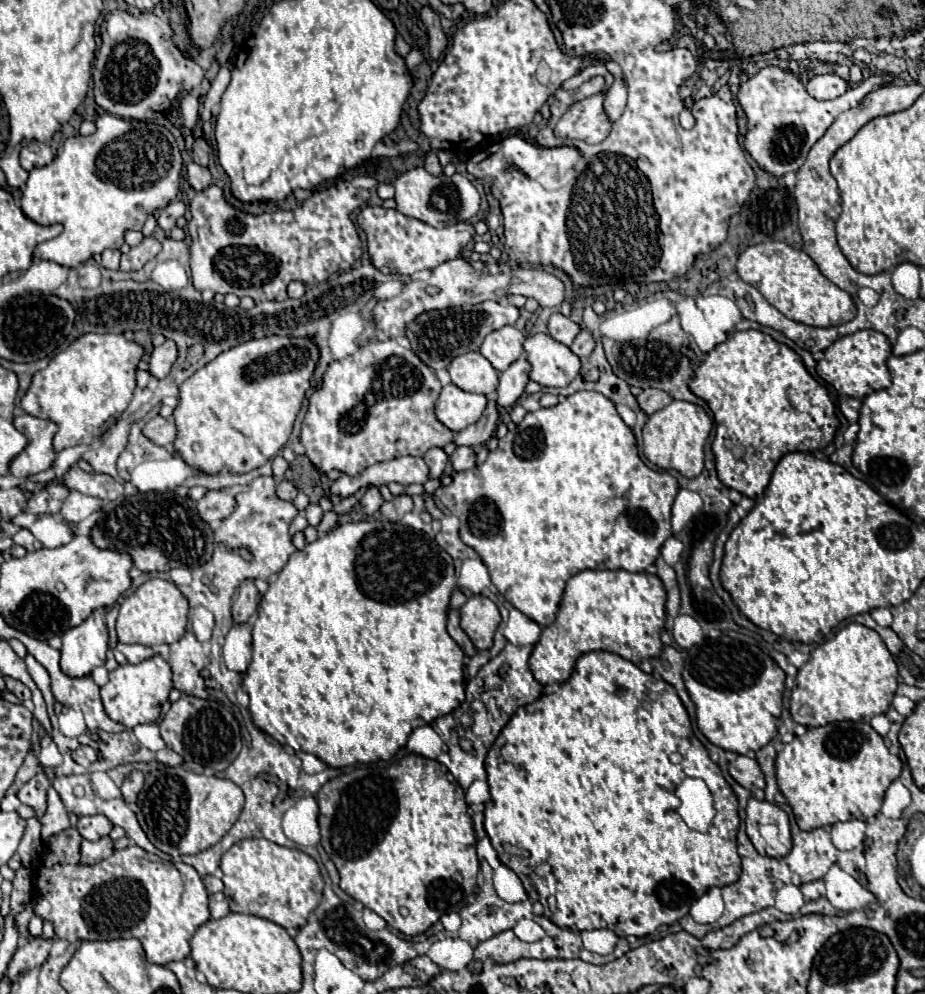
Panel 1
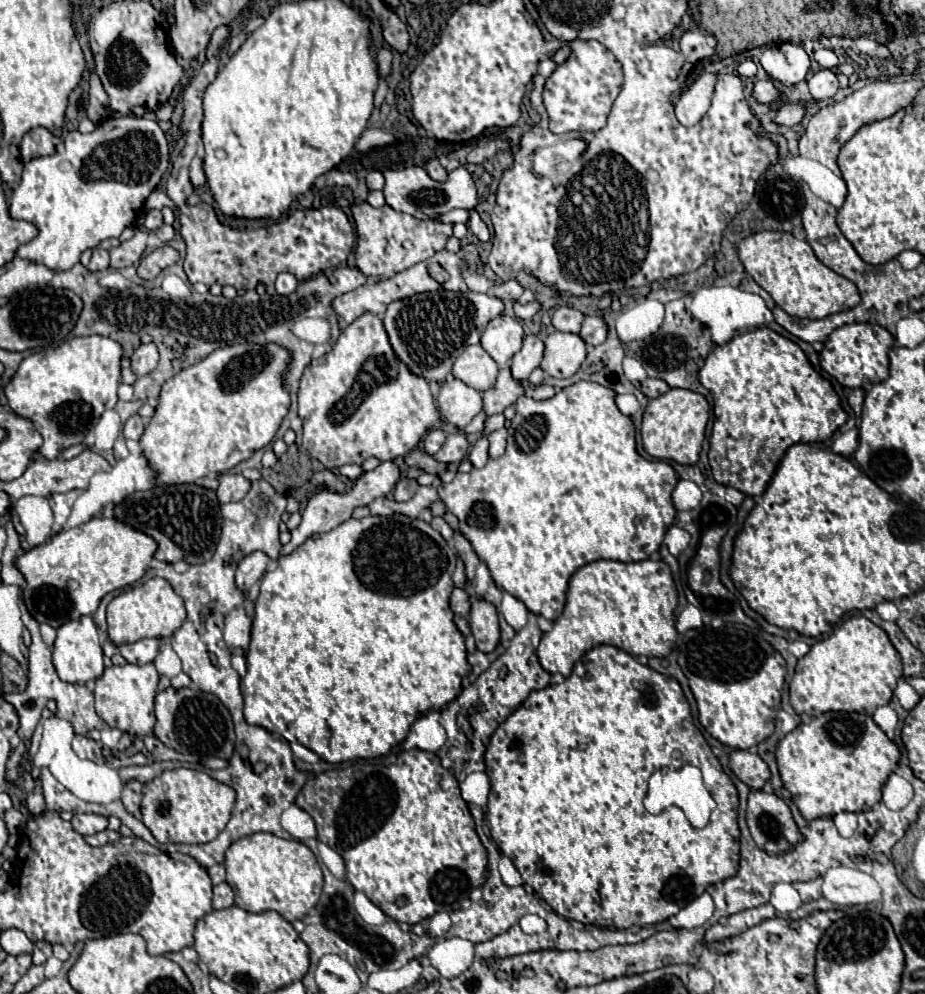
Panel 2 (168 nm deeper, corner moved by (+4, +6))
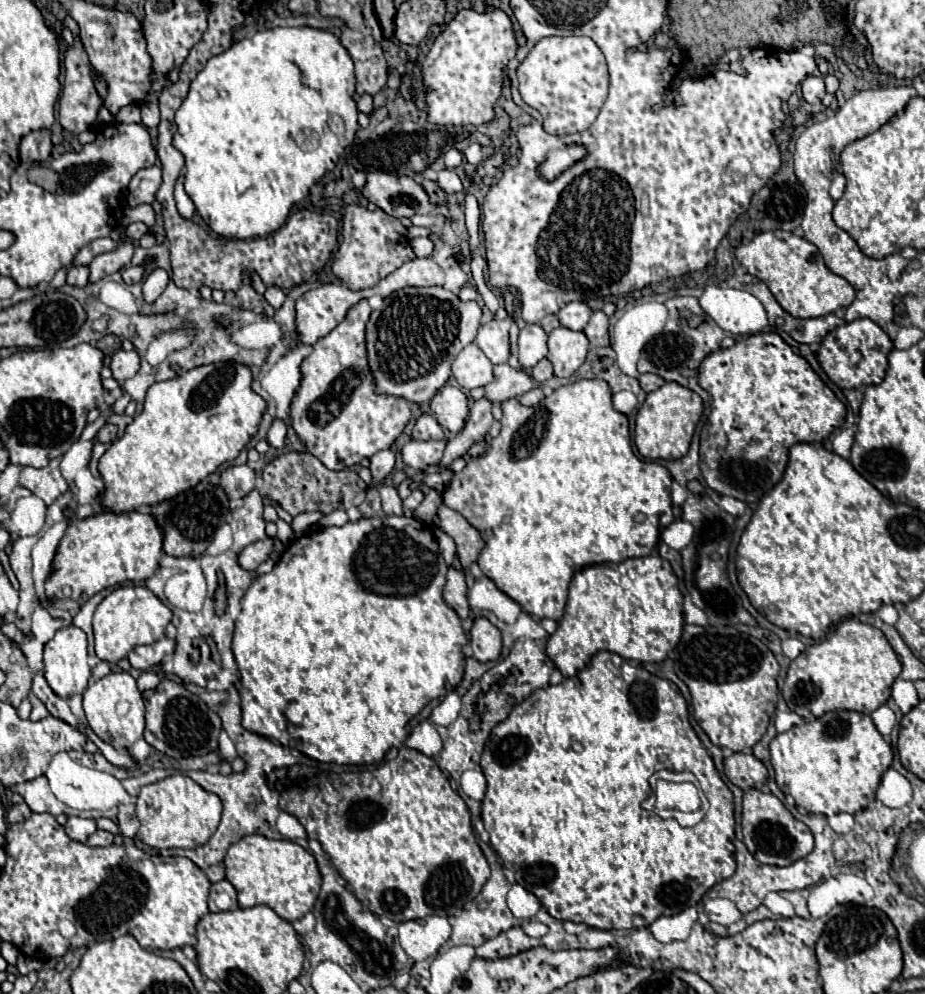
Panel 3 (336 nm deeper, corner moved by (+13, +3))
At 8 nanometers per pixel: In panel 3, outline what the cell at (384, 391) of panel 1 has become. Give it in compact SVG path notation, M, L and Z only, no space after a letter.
M367 300L353 304L345 318L311 346L311 354L301 362L301 386L291 402L293 428L307 450L329 470L347 470L363 458L389 448L411 420L407 400L395 396L377 396L371 388L371 370L367 368L365 324L371 308Z

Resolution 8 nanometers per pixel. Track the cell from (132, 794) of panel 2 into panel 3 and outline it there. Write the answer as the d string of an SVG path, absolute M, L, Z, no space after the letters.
M123 804L119 806L119 828L123 838L137 838L137 830L139 830L139 820L135 816L135 806L133 804Z

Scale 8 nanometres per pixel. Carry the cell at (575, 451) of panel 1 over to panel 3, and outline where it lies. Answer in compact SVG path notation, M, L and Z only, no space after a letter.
M593 378L593 380L579 380L567 386L561 386L553 390L551 396L547 396L539 408L527 408L519 404L519 400L509 398L501 404L503 418L501 418L501 432L499 436L489 440L489 448L485 454L467 460L467 466L461 472L455 472L447 490L443 492L443 504L449 506L451 510L459 512L465 516L465 520L475 526L485 540L485 548L479 554L479 568L483 570L485 576L489 576L507 596L511 596L525 612L537 616L537 618L551 618L551 620L561 620L567 604L567 592L569 592L569 582L573 574L585 566L591 564L609 564L609 562L621 562L625 558L637 558L637 556L649 556L657 544L659 544L659 534L661 530L675 520L673 514L673 504L671 504L671 484L673 478L669 470L657 462L643 462L633 454L631 442L629 442L629 422L627 416L617 412L611 402L611 388L605 380Z

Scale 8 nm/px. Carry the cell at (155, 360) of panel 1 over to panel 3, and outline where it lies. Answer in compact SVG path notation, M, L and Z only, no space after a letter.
M117 350L111 358L111 364L109 364L111 372L113 372L113 378L117 382L123 382L127 378L133 378L139 370L139 354L135 350L131 352L125 352L125 350Z

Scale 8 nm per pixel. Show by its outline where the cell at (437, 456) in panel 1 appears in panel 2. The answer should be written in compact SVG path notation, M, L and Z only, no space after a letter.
M430 431L424 437L424 451L428 455L436 455L440 451L440 447L444 445L444 439L446 439L446 433L444 431Z

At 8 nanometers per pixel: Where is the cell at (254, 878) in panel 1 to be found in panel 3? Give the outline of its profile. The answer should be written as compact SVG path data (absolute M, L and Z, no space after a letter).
M259 834L243 836L227 850L223 862L227 880L231 880L237 890L241 908L265 904L287 922L303 918L313 908L321 890L321 872L313 854L291 840L269 840Z

